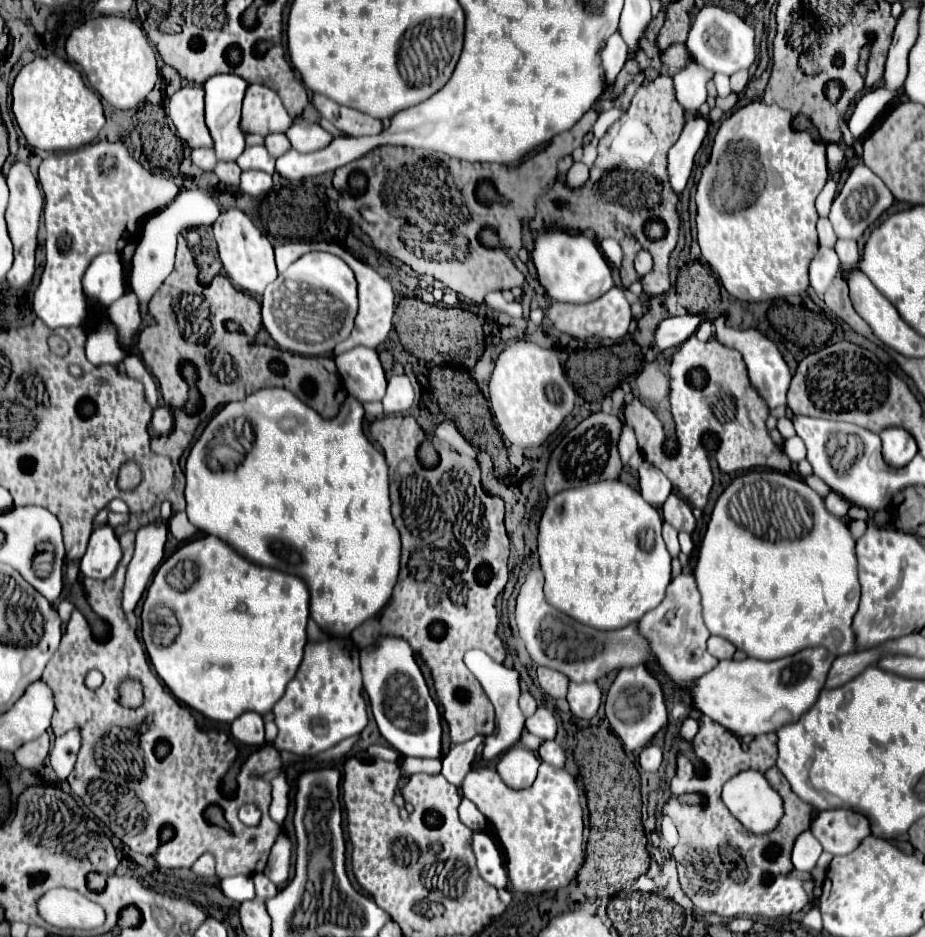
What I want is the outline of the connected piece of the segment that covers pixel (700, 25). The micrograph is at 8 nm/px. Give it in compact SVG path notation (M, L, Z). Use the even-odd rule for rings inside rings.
M703 7L689 31L687 37L687 49L693 57L693 61L699 61L713 73L725 73L733 75L741 69L749 69L755 61L755 33L753 29L737 17L733 11L725 11L721 7Z

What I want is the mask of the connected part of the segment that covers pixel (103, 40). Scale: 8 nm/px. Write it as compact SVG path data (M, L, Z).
M117 15L91 19L71 31L65 51L69 61L77 63L83 69L89 85L117 109L135 109L143 105L145 97L159 81L155 51L143 29L133 19Z

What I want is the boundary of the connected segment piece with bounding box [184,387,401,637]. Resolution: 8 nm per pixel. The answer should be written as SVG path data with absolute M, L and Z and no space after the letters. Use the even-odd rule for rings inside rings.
M271 387L271 389L259 389L251 395L247 395L243 401L231 402L237 403L237 417L243 417L247 421L251 421L253 431L255 431L255 443L253 443L253 451L245 457L245 461L235 469L235 471L221 471L221 473L213 473L211 469L207 469L205 465L205 451L201 449L201 443L197 439L197 443L192 445L191 453L186 460L184 468L185 477L187 477L187 487L185 487L184 495L186 500L185 512L189 515L189 521L209 533L215 535L219 539L223 539L225 543L229 543L239 555L243 555L245 559L257 563L257 565L265 565L271 569L279 569L283 573L295 573L299 575L311 593L311 603L309 603L309 611L311 611L311 619L321 627L321 631L325 635L333 635L333 637L349 637L351 631L355 627L359 627L363 621L375 617L391 599L391 591L397 583L397 573L399 573L399 557L401 557L401 537L397 527L393 525L393 517L391 517L391 501L389 501L389 475L387 475L387 463L381 451L377 451L367 437L363 435L363 407L359 401L347 397L343 409L339 411L339 415L335 419L321 419L317 411L313 411L309 405L305 405L299 397L295 397L291 391L283 389L283 387Z

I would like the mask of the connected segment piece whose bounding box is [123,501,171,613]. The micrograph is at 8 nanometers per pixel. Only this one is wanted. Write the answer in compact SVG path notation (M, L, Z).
M165 501L161 505L161 523L141 527L137 535L137 553L133 553L131 565L127 567L127 579L123 587L123 611L135 611L141 601L153 571L163 561L163 547L167 541L167 521L171 517L171 505Z

